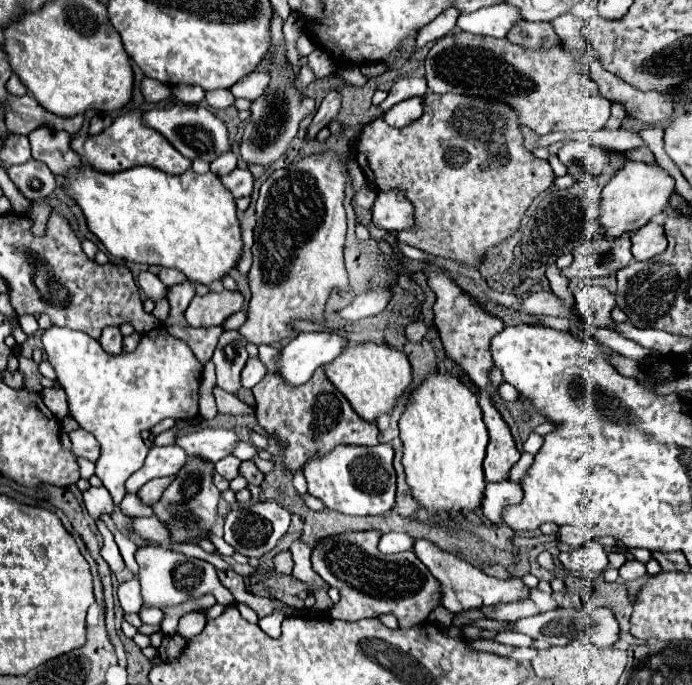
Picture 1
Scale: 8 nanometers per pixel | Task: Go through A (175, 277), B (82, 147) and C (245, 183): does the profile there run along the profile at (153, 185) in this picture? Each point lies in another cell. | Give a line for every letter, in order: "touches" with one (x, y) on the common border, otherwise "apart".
A: touches (171, 267)
B: touches (133, 167)
C: touches (226, 188)

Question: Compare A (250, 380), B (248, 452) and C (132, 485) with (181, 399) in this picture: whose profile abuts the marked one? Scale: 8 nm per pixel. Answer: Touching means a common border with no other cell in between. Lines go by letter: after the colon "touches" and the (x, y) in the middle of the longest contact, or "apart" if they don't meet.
A: apart
B: apart
C: touches (135, 471)

